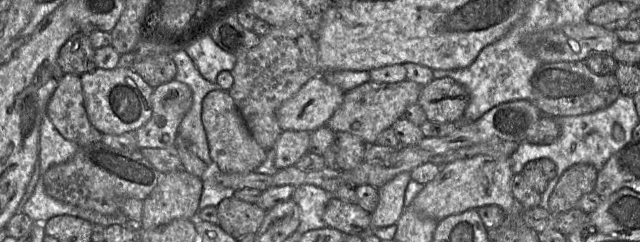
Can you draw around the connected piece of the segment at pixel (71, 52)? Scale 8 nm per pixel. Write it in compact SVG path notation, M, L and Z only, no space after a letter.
M78 32L71 36L61 47L58 64L64 73L81 76L97 68L94 61L95 49L89 40L88 34Z

